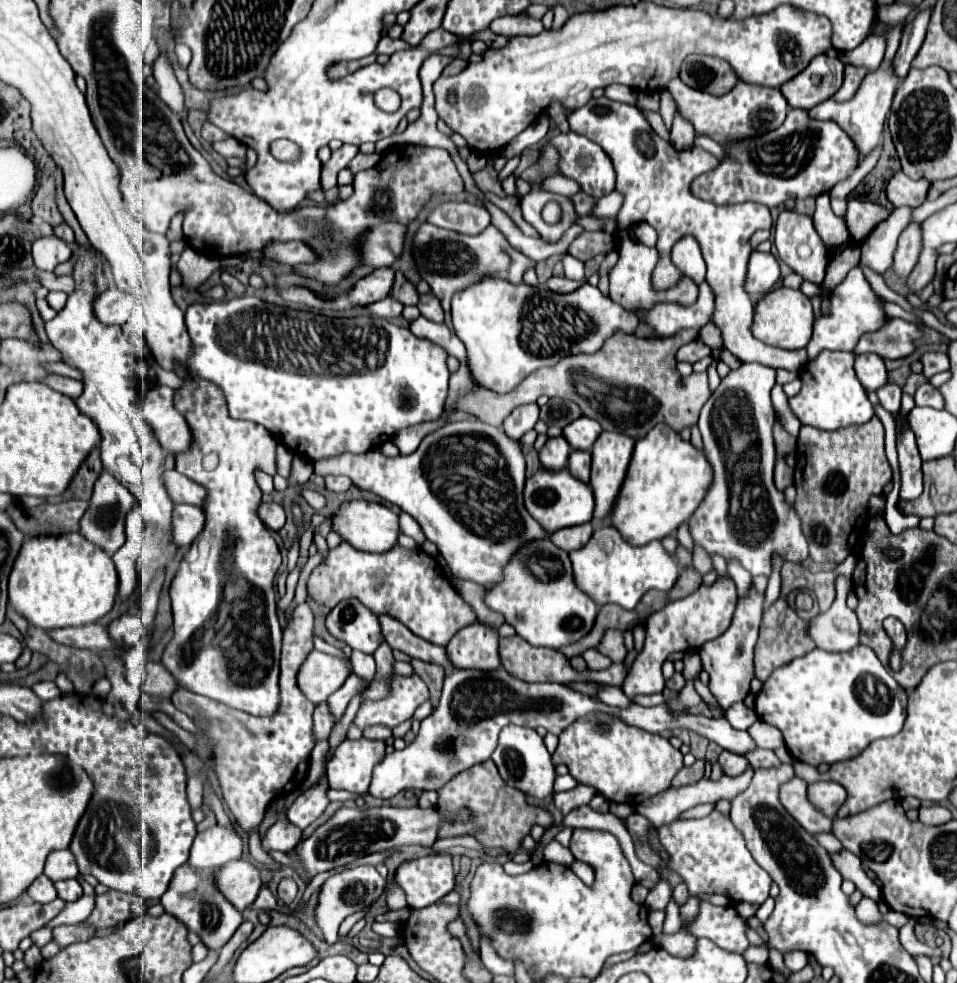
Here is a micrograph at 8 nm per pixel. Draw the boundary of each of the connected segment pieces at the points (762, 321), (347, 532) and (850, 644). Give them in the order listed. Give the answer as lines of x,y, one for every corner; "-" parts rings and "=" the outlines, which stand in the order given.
777,288
765,298
759,300
755,308
755,318
753,318
753,336
771,344
771,346
781,346
787,350
793,348
805,348
811,340
813,334
813,310
809,298
801,290
791,290
791,288
=
353,500
345,502
339,512
333,518
333,528
341,534
343,540
347,540
351,546
357,550
365,552
385,552
391,550
399,542
399,514
393,512
391,508
377,504
377,502
367,502
367,500
=
839,578
837,582
837,598
833,606
811,620
809,624
809,636
813,642
827,652
847,652
853,650
859,644
859,622
857,614
847,608
849,582
845,578

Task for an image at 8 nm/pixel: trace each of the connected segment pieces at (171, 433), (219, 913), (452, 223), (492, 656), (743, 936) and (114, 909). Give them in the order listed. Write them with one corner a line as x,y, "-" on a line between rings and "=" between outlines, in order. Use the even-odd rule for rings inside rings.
155,385
141,400
141,410
167,454
175,456
191,448
193,436
183,414
175,406
175,390
=
183,864
173,874
169,890
161,896
161,904
167,914
183,922
189,932
195,932
209,950
221,950
243,922
243,916
215,890
211,874
213,870
193,872
187,864
=
443,202
429,212
427,222
461,234
479,234
489,226
491,214
485,206
479,204
=
477,620
453,636
453,640
447,644
447,654
455,668
493,670
501,666
497,642
499,632
=
701,902
699,916
691,924
687,924
687,928
693,936
709,938
717,946
733,954
743,954
749,948
745,918
741,918
733,906
723,908
=
109,890
107,894
97,896
95,910
87,918
87,922
91,922
95,928
109,928
109,926
115,926
117,922
143,916
145,912
147,912
147,906
143,898

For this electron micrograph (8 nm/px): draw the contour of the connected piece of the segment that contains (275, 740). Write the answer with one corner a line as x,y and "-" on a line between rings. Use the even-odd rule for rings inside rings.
307,602
293,610
289,626
283,630
281,648
281,708
271,718
259,718
241,710
227,708
221,702
193,694
185,688
173,692
171,702
177,710
185,712
197,726
201,726
213,744
215,774
219,778
223,798
237,818
239,826
249,832
265,818
269,804
293,792
307,776
311,750
315,746
313,736
313,710
315,704
305,698
297,686
297,670
307,654
313,650
313,614

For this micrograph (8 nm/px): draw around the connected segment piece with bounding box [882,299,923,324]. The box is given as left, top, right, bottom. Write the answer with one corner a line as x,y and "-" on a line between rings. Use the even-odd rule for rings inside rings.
882,299
882,305
888,317
898,317
908,321
919,322
923,324
922,321
918,319
915,315
905,311
903,308
901,308
899,305
895,303

